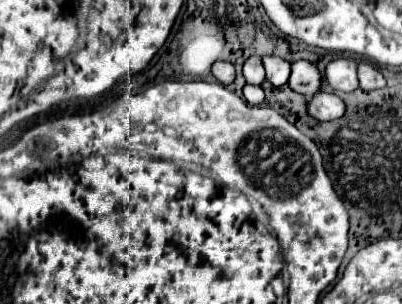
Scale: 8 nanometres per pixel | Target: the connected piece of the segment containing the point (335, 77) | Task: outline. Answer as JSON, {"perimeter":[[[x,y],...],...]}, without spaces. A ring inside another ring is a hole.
{"perimeter":[[[333,59],[325,67],[325,81],[339,91],[355,91],[359,87],[357,81],[357,63],[353,59]]]}

